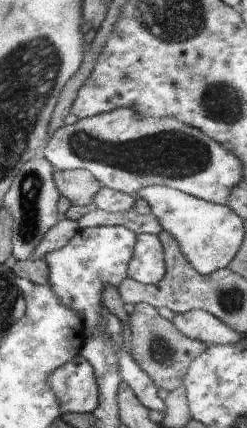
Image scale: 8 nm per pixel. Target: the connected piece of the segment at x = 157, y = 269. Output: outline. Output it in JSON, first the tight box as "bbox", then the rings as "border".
{"bbox":[128,235,165,285],"border":[[[136,235],[132,260],[128,263],[128,277],[142,284],[154,285],[165,275],[165,258],[159,235]]]}

